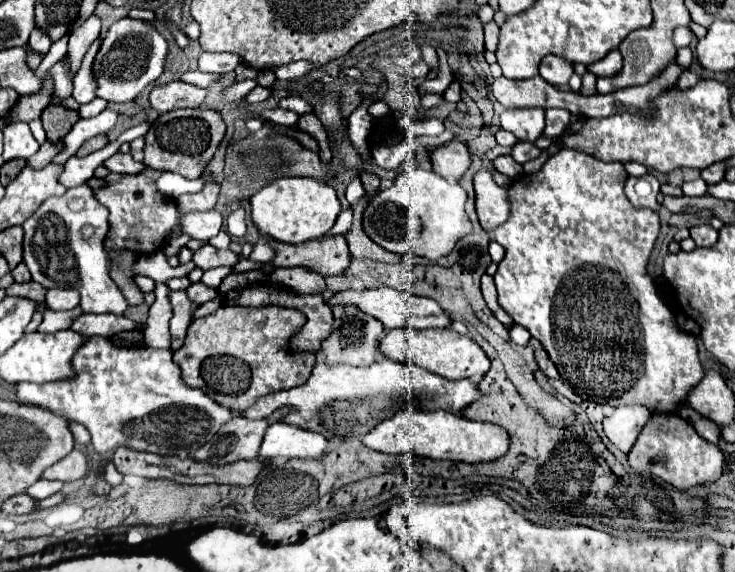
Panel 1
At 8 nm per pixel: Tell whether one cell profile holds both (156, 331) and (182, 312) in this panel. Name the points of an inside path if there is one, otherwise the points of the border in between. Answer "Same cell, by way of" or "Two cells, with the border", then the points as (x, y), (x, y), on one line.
Two cells, with the border (170, 349), (171, 335), (169, 330), (170, 321), (173, 317), (170, 295), (172, 292)

